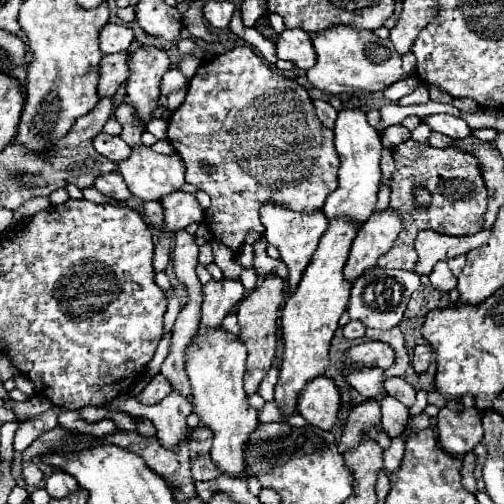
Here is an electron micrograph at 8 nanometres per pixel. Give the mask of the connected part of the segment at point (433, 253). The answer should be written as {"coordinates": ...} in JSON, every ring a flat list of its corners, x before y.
{"coordinates":[[480,228,472,236,444,236,434,230,422,230,414,242,418,254,418,266,414,272,418,276,428,276,438,260,448,260,466,254,468,250,482,246,490,238,490,234,492,228]]}

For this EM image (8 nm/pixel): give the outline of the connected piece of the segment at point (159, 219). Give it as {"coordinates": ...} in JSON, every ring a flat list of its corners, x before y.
{"coordinates":[[146,202,144,210,146,210,150,224,162,232,164,230,164,208,162,208,162,204,160,202]]}

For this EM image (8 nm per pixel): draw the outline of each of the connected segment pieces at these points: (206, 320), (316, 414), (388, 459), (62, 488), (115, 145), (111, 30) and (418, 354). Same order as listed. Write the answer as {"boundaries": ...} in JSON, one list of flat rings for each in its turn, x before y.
{"boundaries":[[[210,280,204,288,204,302,202,302,202,318,200,326,208,330,216,330,224,316,232,312,232,308,238,306,238,302,244,296,244,288,238,280]],[[318,376,304,386,298,402,298,414,304,416,312,426,330,430,338,422,338,412,340,390,332,378]],[[394,438,392,446,388,450,384,450,384,472,390,476,394,474,396,466,400,466,400,460,404,456,404,440]],[[54,470,48,478,46,478,46,492,52,496,52,498,66,498,70,492,74,492,78,488,78,482,68,474,68,472,62,472,62,470]],[[100,132,100,134,94,138,94,148,96,148,102,156,110,158,112,162,118,162,118,160,122,160,122,158,128,158,130,152,132,152,132,148,130,148,120,136,110,136,110,134,104,134,104,132]],[[106,24,100,30,100,50,102,54,124,52,132,44,132,30,124,24]],[[416,346,414,348,414,354,412,354,412,364,414,364,414,370,416,374,424,372,428,368,428,362,432,358,432,350,428,346]]]}

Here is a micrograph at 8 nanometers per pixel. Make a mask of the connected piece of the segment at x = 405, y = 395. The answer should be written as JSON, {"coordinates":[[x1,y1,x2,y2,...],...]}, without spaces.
{"coordinates":[[390,378,390,380,384,382,384,386,386,386,386,392,390,396,394,396,396,400,400,400,404,406,412,406,414,404,416,390,404,378]]}

